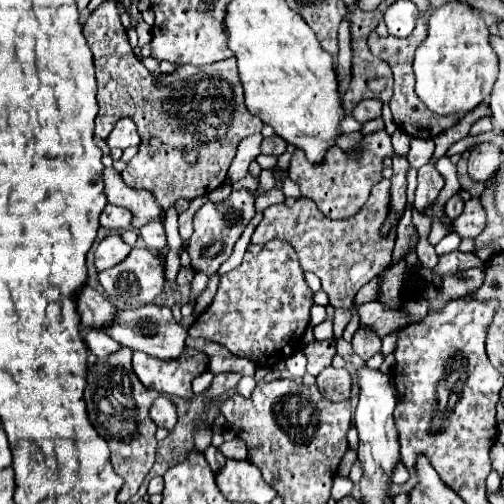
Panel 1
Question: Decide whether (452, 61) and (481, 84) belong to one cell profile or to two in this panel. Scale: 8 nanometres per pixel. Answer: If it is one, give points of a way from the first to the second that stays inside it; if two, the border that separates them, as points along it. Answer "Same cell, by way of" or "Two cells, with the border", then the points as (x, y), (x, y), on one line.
Same cell, by way of (463, 71)

